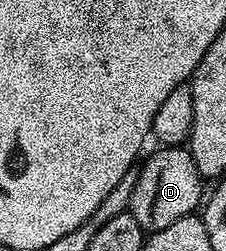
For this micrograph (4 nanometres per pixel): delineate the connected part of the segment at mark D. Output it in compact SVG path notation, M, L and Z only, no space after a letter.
M161 146L149 157L144 157L139 168L139 182L135 182L135 190L131 194L128 211L132 212L135 222L146 233L152 234L171 226L171 222L179 222L179 218L192 216L202 207L203 177L195 166L195 158L191 158L188 147Z

